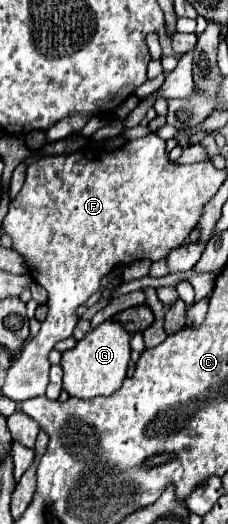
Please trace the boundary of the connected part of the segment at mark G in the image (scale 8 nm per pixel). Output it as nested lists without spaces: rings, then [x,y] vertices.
[[[109,320],[99,324],[77,342],[73,350],[67,350],[61,358],[63,368],[63,390],[75,398],[95,398],[95,396],[111,396],[121,388],[121,382],[127,376],[127,364],[131,360],[131,334],[123,330],[121,324]]]

